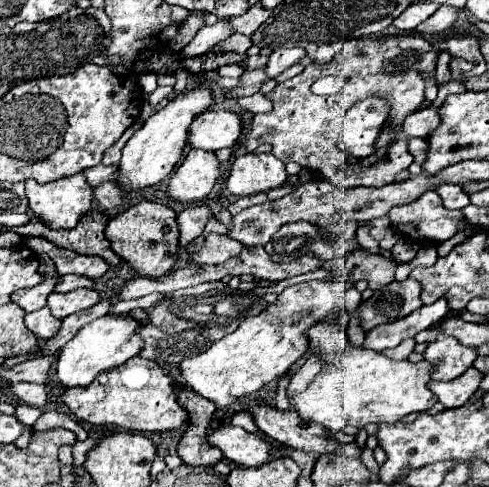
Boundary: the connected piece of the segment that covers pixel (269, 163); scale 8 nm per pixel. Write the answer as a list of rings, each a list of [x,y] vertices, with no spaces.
[[[250,152],[234,160],[226,186],[234,196],[250,196],[282,186],[286,178],[284,162],[280,162],[274,154]]]

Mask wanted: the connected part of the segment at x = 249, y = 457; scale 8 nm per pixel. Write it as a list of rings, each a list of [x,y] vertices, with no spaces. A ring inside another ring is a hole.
[[[222,426],[214,430],[208,434],[206,442],[222,450],[230,462],[240,466],[262,466],[272,454],[272,446],[260,434],[250,434],[236,426]]]

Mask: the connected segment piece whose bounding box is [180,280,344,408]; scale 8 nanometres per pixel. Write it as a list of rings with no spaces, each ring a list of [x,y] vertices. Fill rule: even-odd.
[[[312,280],[288,286],[284,292],[278,294],[278,300],[268,306],[266,312],[254,318],[248,316],[232,334],[226,334],[222,340],[214,342],[206,352],[184,358],[180,362],[180,372],[186,386],[212,400],[216,408],[226,408],[238,398],[262,390],[266,384],[286,374],[286,370],[306,352],[308,338],[304,330],[308,330],[316,322],[322,322],[326,314],[338,310],[344,304],[342,294],[342,282]],[[300,310],[308,310],[310,314],[300,324],[292,324],[292,314]]]

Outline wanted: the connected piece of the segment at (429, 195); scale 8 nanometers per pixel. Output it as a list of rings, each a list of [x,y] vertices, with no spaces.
[[[434,190],[426,192],[418,202],[396,206],[388,212],[390,224],[411,241],[433,241],[441,244],[458,232],[464,220],[462,210],[448,210]]]

